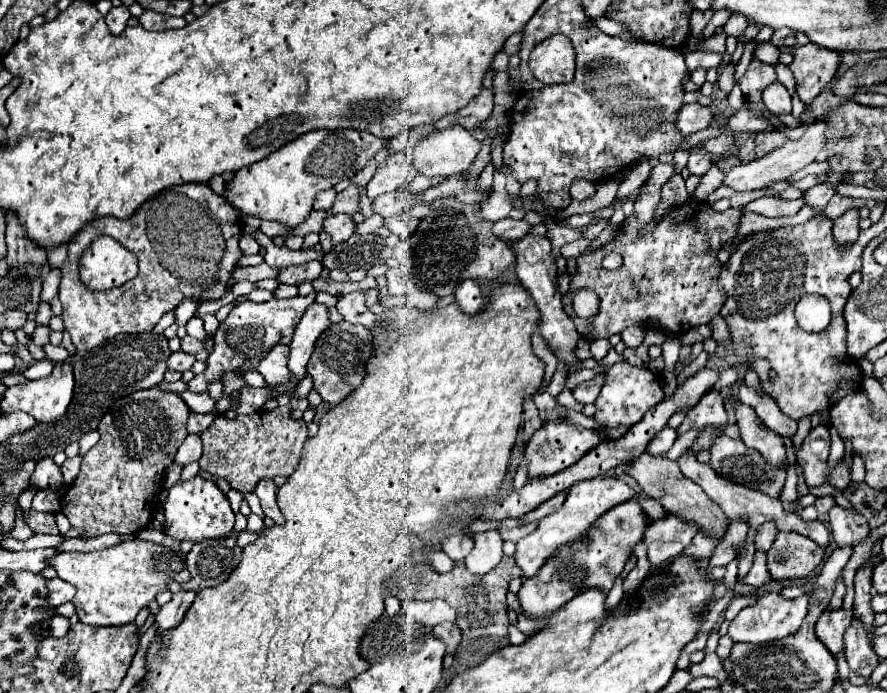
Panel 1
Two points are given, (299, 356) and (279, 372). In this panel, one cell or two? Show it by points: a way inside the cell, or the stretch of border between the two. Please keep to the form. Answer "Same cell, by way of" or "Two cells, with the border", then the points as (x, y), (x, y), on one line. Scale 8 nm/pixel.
Two cells, with the border (273, 387), (278, 386), (278, 383), (287, 383), (291, 379), (289, 365), (287, 364), (287, 356), (290, 352), (290, 348), (288, 347), (288, 345)

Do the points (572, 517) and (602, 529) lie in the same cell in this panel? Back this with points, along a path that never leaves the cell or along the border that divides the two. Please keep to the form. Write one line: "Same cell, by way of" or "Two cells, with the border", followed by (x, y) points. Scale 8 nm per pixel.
Two cells, with the border (555, 553), (561, 546), (575, 541), (582, 533), (590, 530), (591, 526), (597, 521), (597, 518), (600, 518), (605, 512), (629, 500)

